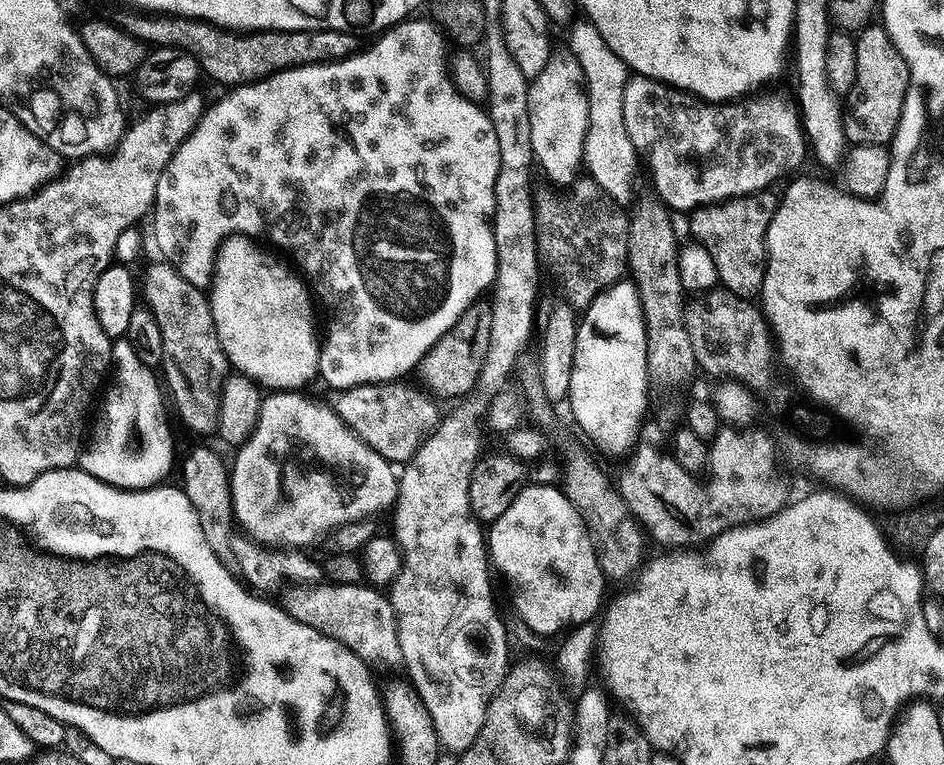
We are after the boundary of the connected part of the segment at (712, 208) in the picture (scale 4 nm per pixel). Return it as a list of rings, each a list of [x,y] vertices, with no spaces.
[[[772,190],[752,192],[749,196],[733,196],[719,204],[704,204],[691,213],[691,239],[701,244],[714,258],[720,275],[719,283],[738,296],[756,298],[764,287],[764,265],[768,227],[776,213],[778,196]]]

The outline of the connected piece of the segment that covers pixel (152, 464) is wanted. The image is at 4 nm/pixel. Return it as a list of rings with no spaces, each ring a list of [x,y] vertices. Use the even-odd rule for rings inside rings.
[[[126,338],[117,339],[113,343],[112,362],[114,365],[114,371],[110,376],[112,385],[109,386],[108,393],[104,396],[104,429],[101,430],[100,437],[92,445],[89,443],[81,451],[78,467],[83,472],[88,472],[94,478],[115,488],[131,490],[159,485],[163,481],[160,479],[172,468],[172,434],[168,430],[168,424],[164,418],[166,396],[162,391],[161,381],[158,379],[157,373],[144,365],[138,358]]]

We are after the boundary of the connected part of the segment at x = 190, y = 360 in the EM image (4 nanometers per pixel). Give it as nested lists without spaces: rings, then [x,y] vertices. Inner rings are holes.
[[[167,262],[152,264],[142,276],[142,300],[147,311],[152,312],[154,321],[162,334],[162,380],[166,385],[167,395],[176,403],[176,412],[180,420],[192,432],[211,433],[216,427],[218,410],[220,409],[220,391],[224,385],[224,377],[229,375],[228,355],[222,350],[222,342],[218,342],[218,334],[212,317],[212,306],[209,297],[201,289],[196,288],[178,270]]]

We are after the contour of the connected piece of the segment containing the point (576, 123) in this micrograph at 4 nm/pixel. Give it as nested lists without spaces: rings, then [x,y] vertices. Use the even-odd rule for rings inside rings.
[[[571,54],[553,55],[528,86],[530,146],[535,163],[552,184],[572,184],[582,172],[584,143],[588,129],[588,95],[584,92],[584,75]]]

